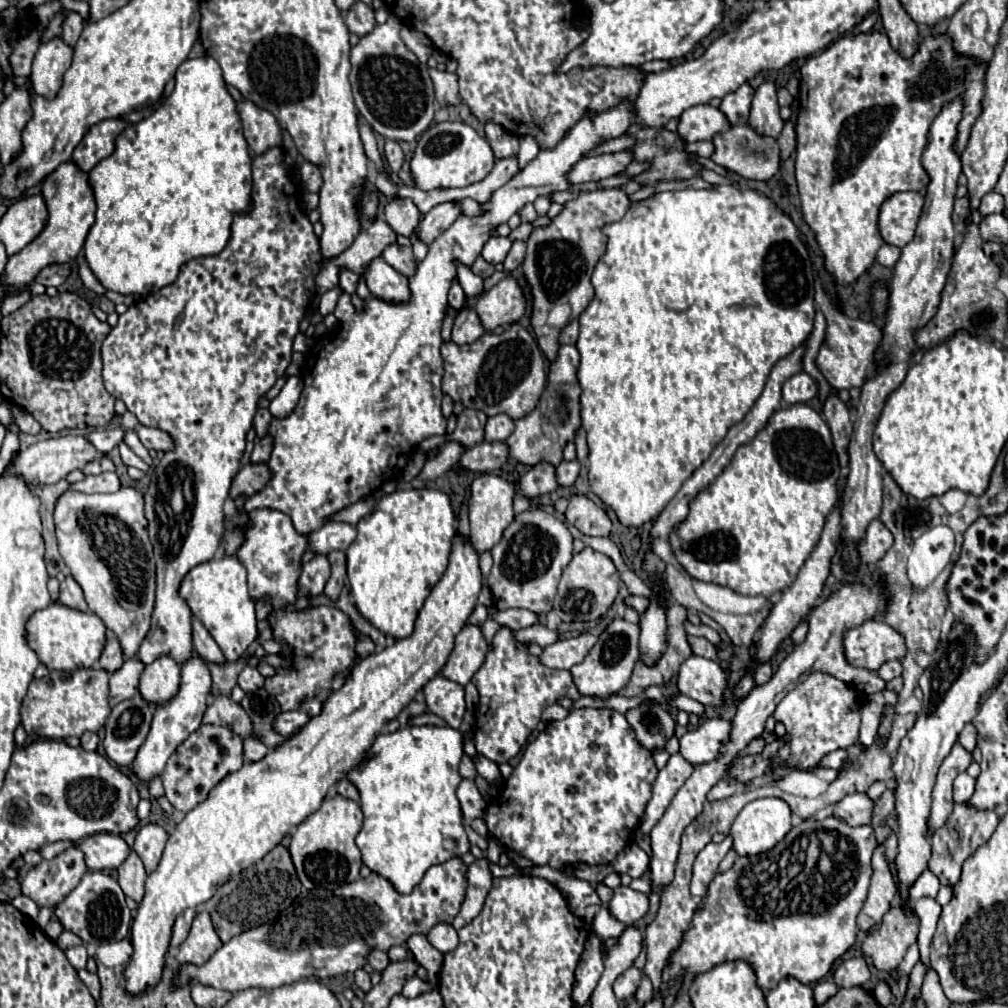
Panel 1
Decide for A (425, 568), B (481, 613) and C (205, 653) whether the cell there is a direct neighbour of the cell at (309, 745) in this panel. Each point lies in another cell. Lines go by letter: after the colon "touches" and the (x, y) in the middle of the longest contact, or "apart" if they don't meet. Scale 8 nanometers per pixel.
A: touches (429, 592)
B: touches (471, 612)
C: apart

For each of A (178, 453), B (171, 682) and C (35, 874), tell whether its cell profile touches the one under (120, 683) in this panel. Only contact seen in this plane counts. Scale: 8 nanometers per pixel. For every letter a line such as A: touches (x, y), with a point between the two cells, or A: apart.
A: touches (141, 660)
B: touches (139, 679)
C: apart

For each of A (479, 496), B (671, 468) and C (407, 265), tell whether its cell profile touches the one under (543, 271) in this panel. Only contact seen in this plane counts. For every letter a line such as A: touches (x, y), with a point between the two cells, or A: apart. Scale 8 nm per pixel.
A: apart
B: touches (599, 259)
C: apart

